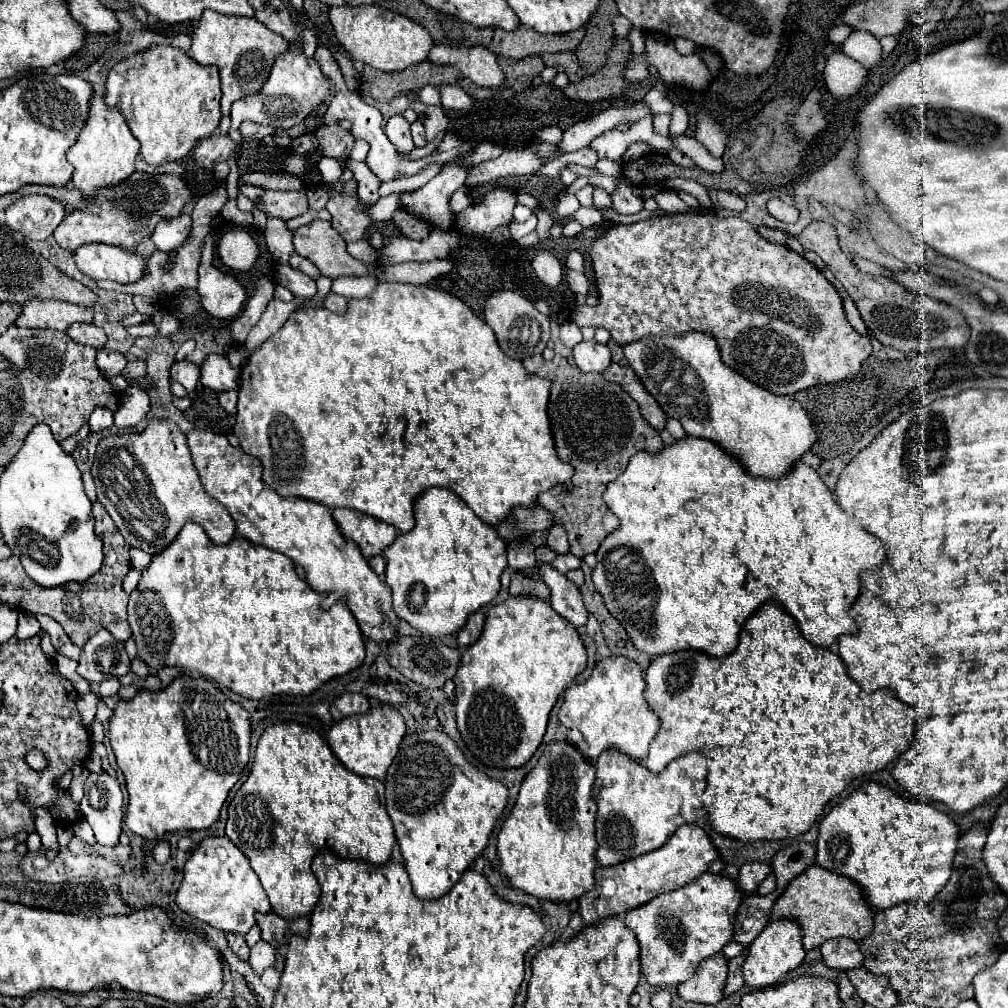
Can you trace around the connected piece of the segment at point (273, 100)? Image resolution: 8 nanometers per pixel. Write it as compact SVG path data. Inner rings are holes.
M286 51L276 57L270 77L266 79L266 83L262 85L258 93L232 103L230 135L236 135L236 129L240 127L242 121L254 121L258 125L272 125L274 129L290 129L302 123L308 117L308 113L326 99L328 91L330 91L330 81L322 75L314 59L308 59L300 51L298 53Z

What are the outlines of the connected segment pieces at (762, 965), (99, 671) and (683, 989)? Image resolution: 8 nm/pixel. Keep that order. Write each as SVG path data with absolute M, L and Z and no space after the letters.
M770 921L754 943L748 947L748 957L744 961L744 983L748 987L768 987L778 983L782 975L796 969L804 961L802 949L802 929L798 929L798 921Z
M100 629L82 649L78 673L90 683L100 683L108 677L118 677L130 671L130 659L124 643L118 641L108 629Z
M716 953L698 965L694 977L678 985L678 995L684 1001L718 1003L724 999L724 985L728 975L728 959L724 953Z

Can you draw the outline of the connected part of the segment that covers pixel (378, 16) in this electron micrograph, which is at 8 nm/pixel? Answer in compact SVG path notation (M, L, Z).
M376 3L358 7L330 7L328 17L334 27L334 35L344 51L352 59L380 71L402 71L410 65L426 61L428 51L434 45L434 41L430 41L430 33L422 25Z

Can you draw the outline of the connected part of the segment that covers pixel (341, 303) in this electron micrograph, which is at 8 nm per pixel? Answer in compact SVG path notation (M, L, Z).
M328 293L324 297L324 307L334 313L344 313L346 311L346 297L340 297L336 293Z

